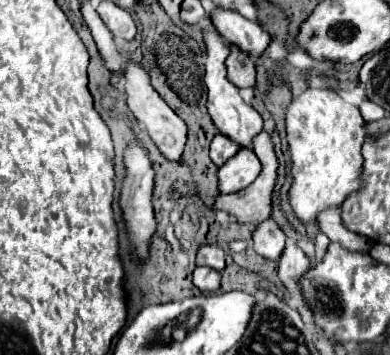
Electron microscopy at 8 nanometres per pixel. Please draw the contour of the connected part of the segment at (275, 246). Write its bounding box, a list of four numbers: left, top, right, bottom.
[254,219,286,263]

